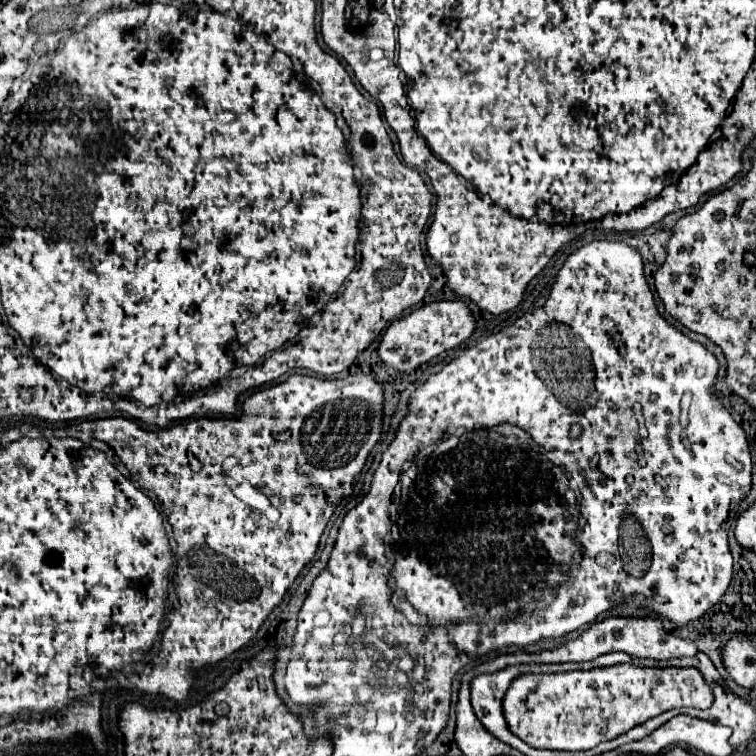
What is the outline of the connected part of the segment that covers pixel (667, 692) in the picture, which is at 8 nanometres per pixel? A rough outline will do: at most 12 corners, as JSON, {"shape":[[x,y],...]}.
{"shape":[[696,669],[522,675],[510,731],[586,751],[674,707],[708,709]]}

